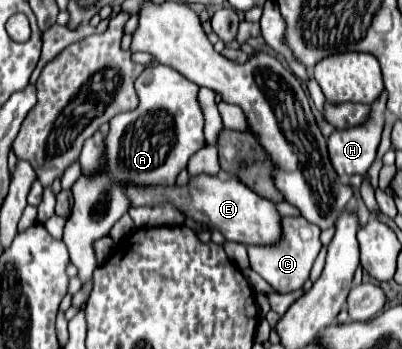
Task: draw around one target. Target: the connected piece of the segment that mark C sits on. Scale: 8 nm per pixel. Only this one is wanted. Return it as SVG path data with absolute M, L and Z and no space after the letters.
M281 216L281 236L275 244L247 244L247 256L251 268L275 290L275 292L293 292L303 288L305 280L309 280L309 272L313 262L321 250L319 242L321 230L307 222L303 216Z

